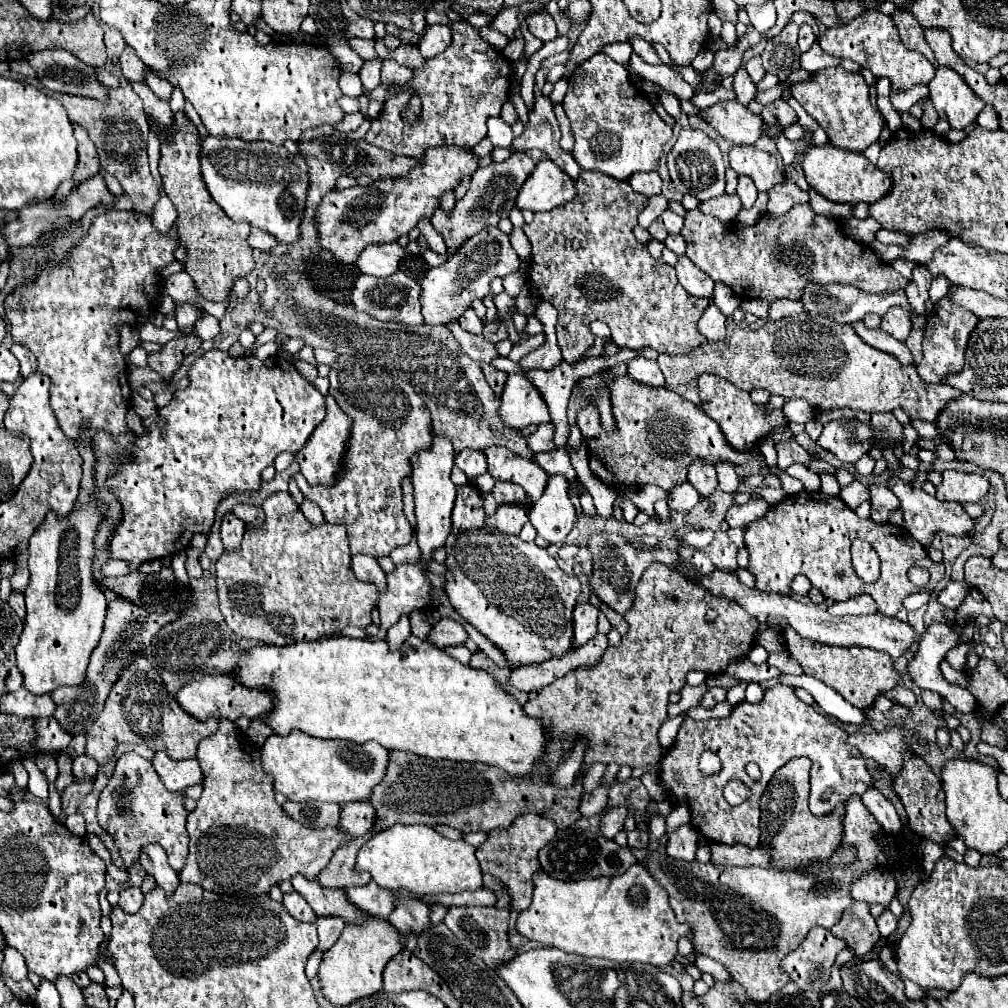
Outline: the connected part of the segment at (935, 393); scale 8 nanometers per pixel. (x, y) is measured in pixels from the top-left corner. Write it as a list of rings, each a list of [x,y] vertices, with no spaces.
[[[807,312],[799,316],[791,316],[791,318],[781,318],[777,322],[767,322],[759,330],[735,328],[729,340],[703,344],[685,356],[659,354],[657,364],[661,372],[665,374],[669,388],[697,380],[703,372],[707,372],[707,374],[719,374],[727,378],[731,384],[735,384],[739,390],[745,390],[745,392],[763,388],[787,400],[805,398],[811,404],[811,408],[817,408],[817,410],[851,408],[851,410],[861,410],[861,412],[893,412],[895,408],[903,408],[909,414],[909,418],[927,420],[927,422],[935,422],[937,412],[941,412],[941,408],[945,408],[949,400],[957,400],[957,396],[961,396],[961,392],[945,384],[927,384],[925,380],[921,380],[921,376],[917,376],[917,368],[913,364],[907,364],[903,368],[895,356],[889,356],[877,348],[867,346],[853,332],[849,324],[837,324],[835,320],[829,320],[827,316],[809,316]]]

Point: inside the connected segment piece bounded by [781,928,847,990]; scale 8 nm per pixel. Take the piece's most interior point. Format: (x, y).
(809, 966)

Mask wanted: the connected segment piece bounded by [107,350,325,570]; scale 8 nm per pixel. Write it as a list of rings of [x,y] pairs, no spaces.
[[[209,350],[201,358],[197,358],[197,362],[191,366],[189,378],[191,378],[189,388],[177,390],[173,394],[171,402],[167,406],[159,408],[159,414],[167,420],[167,426],[159,428],[155,422],[143,420],[143,424],[149,428],[149,432],[135,438],[137,446],[135,446],[135,452],[133,452],[133,460],[129,464],[125,464],[119,474],[115,474],[111,480],[107,480],[107,484],[115,490],[117,498],[123,504],[123,522],[117,528],[117,534],[111,542],[111,556],[117,558],[117,560],[127,560],[131,564],[131,570],[137,570],[147,560],[159,560],[159,558],[165,558],[169,554],[175,556],[177,552],[181,552],[183,548],[189,546],[195,532],[209,532],[213,516],[215,516],[215,508],[217,508],[217,504],[223,496],[227,496],[231,492],[253,492],[253,490],[257,490],[259,482],[261,482],[261,472],[267,466],[271,466],[273,460],[281,452],[299,452],[303,448],[303,444],[307,442],[307,438],[311,436],[311,432],[315,430],[315,426],[325,418],[325,398],[321,396],[321,392],[313,384],[303,380],[301,374],[295,370],[295,366],[283,356],[271,356],[267,360],[257,360],[255,356],[233,358],[223,350]]]

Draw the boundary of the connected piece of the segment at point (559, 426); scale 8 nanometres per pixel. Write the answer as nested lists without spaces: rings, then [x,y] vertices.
[[[621,348],[621,354],[619,356],[615,356],[615,358],[583,358],[583,360],[579,360],[579,362],[575,362],[575,364],[565,364],[565,362],[561,362],[561,364],[557,364],[557,366],[553,366],[551,370],[531,370],[531,372],[527,372],[525,376],[537,386],[537,390],[543,394],[543,398],[545,398],[545,402],[547,402],[547,406],[549,406],[549,412],[551,412],[551,422],[555,424],[555,444],[557,444],[557,448],[565,448],[567,446],[567,440],[569,440],[569,422],[567,422],[567,402],[569,402],[569,398],[571,398],[571,390],[573,390],[573,384],[581,378],[581,376],[591,376],[593,372],[599,372],[601,368],[609,368],[609,366],[615,366],[617,362],[621,362],[621,360],[631,360],[631,358],[637,358],[637,352],[633,352],[633,350],[625,350],[625,348]]]

